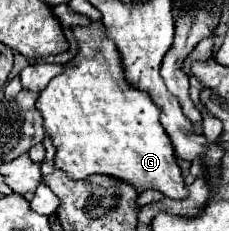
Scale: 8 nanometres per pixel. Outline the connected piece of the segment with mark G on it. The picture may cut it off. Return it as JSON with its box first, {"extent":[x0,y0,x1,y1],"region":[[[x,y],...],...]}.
{"extent":[36,25,188,199],"region":[[[104,25],[76,27],[74,35],[80,43],[78,55],[62,75],[56,75],[44,87],[36,103],[56,149],[56,167],[70,179],[86,179],[88,175],[102,173],[130,183],[138,193],[154,189],[170,199],[186,199],[188,189],[170,137],[158,121],[160,109],[150,95],[126,81],[118,47],[106,37]]]}

